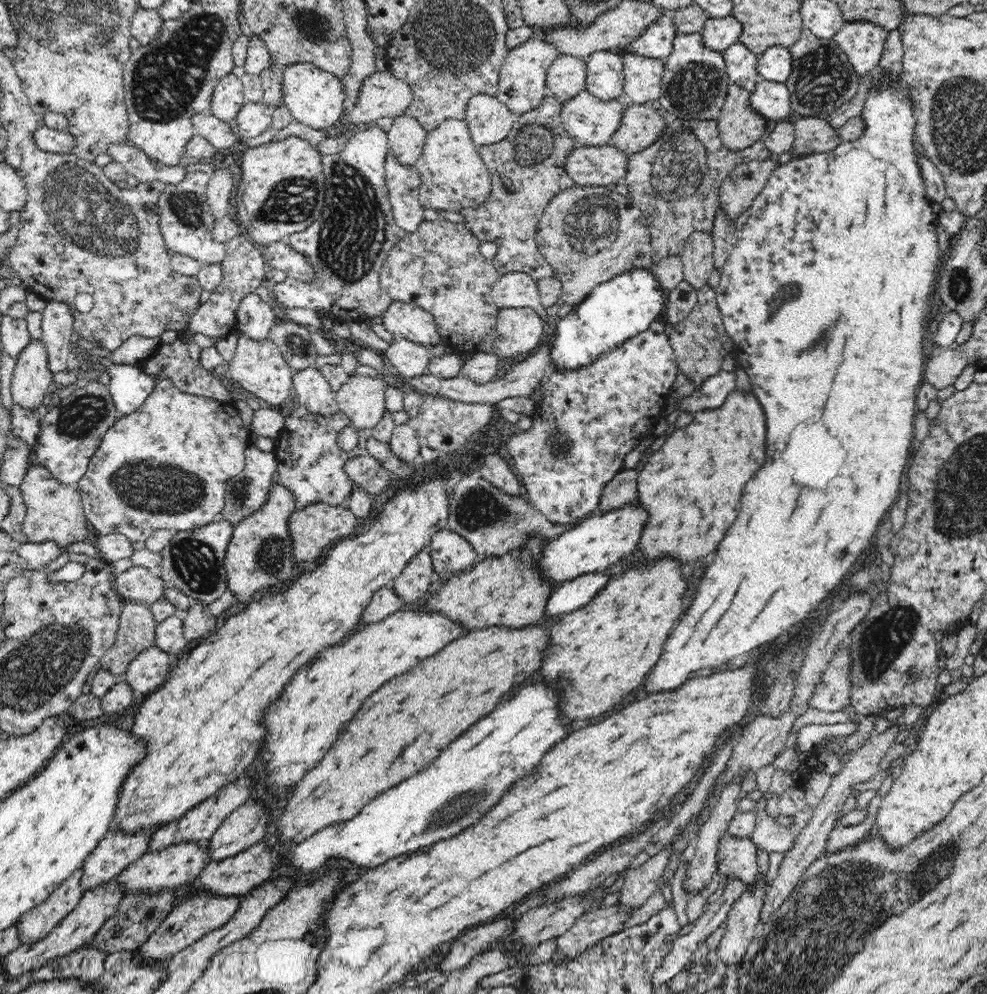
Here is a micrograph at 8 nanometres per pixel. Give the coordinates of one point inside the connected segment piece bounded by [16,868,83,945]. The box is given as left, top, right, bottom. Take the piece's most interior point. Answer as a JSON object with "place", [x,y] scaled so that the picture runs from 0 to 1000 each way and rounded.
{"place":[36,929]}

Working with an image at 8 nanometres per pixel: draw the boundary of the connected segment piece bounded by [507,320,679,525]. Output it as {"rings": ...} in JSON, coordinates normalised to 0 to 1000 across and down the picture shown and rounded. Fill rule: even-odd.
{"rings":[[[666,322],[663,323],[657,329],[657,332],[637,340],[632,343],[626,350],[614,353],[606,362],[603,362],[600,368],[594,368],[594,370],[588,370],[588,372],[582,373],[561,373],[556,378],[556,384],[552,390],[548,403],[545,404],[539,430],[529,437],[518,439],[515,444],[515,455],[519,459],[519,465],[521,465],[521,473],[525,475],[524,480],[531,487],[533,491],[533,497],[535,497],[536,505],[540,505],[542,510],[558,525],[568,528],[584,527],[588,523],[596,520],[606,512],[608,499],[610,497],[610,491],[616,483],[620,483],[624,477],[630,474],[632,459],[636,455],[640,455],[648,445],[657,441],[664,429],[668,424],[669,414],[675,408],[675,402],[677,402],[679,393],[681,392],[681,386],[685,382],[687,376],[687,366],[685,357],[681,347],[678,345],[677,337],[673,333],[673,328]]]}

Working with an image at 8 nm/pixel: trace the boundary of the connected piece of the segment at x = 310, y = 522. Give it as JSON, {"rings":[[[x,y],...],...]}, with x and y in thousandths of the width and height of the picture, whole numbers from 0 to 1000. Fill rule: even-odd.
{"rings":[[[318,506],[306,513],[300,512],[293,521],[293,534],[297,543],[297,557],[301,564],[315,565],[326,559],[328,551],[343,546],[362,536],[365,521],[351,508],[342,510],[330,506]]]}

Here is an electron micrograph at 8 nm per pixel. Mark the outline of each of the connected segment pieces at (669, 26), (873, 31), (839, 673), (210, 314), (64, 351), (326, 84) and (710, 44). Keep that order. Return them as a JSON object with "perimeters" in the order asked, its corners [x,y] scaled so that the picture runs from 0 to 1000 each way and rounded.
{"perimeters":[[[[680,13],[671,14],[638,44],[640,53],[657,58],[674,59],[682,51],[682,40],[686,37]]],[[[879,21],[856,22],[844,36],[872,77],[890,66],[899,38],[900,30]]],[[[858,647],[853,648],[839,667],[825,693],[821,711],[835,716],[851,716],[863,708],[862,672],[864,664]]],[[[244,235],[228,244],[228,259],[224,264],[227,280],[213,295],[211,303],[202,307],[201,312],[193,320],[193,324],[188,326],[186,336],[196,337],[203,334],[203,336],[217,340],[221,344],[223,340],[236,334],[240,326],[240,312],[245,301],[251,296],[257,295],[265,286],[268,277],[267,263],[265,249],[259,244],[249,241]]],[[[49,303],[43,315],[43,340],[47,349],[49,366],[53,374],[68,373],[67,364],[72,358],[71,340],[76,322],[68,304]]],[[[302,63],[285,68],[288,108],[296,114],[299,122],[310,127],[334,133],[344,129],[352,114],[351,94],[343,78],[316,63]]],[[[741,14],[734,18],[718,18],[710,33],[717,48],[734,52],[739,46],[749,42],[752,31],[752,23]]]]}

